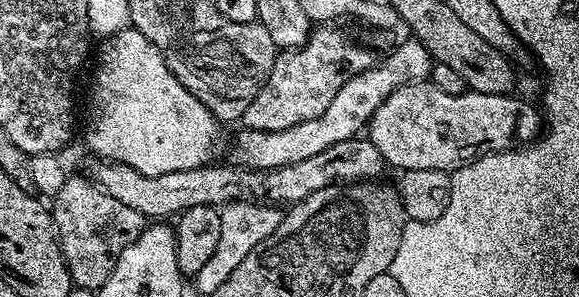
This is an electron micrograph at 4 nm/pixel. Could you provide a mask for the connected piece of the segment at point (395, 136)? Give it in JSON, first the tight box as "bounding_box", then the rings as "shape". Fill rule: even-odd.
{"bounding_box":[369,81,541,172],"shape":[[[430,81],[411,82],[408,86],[397,88],[393,96],[373,112],[369,119],[369,137],[372,144],[381,152],[388,167],[396,166],[402,172],[413,168],[437,168],[454,172],[469,165],[476,158],[486,154],[499,154],[503,150],[513,150],[528,145],[540,137],[541,114],[527,102],[511,94],[450,94],[441,92],[441,88],[432,86]]]}

